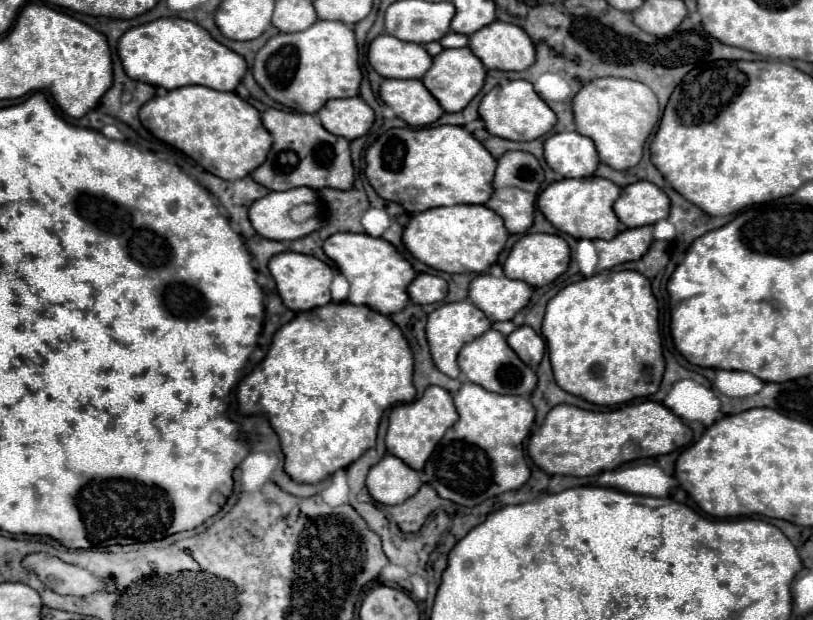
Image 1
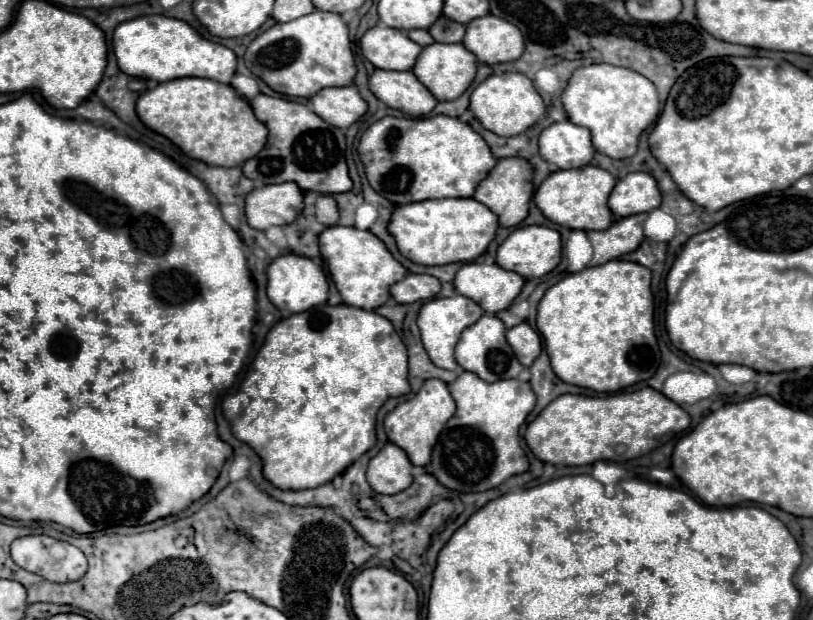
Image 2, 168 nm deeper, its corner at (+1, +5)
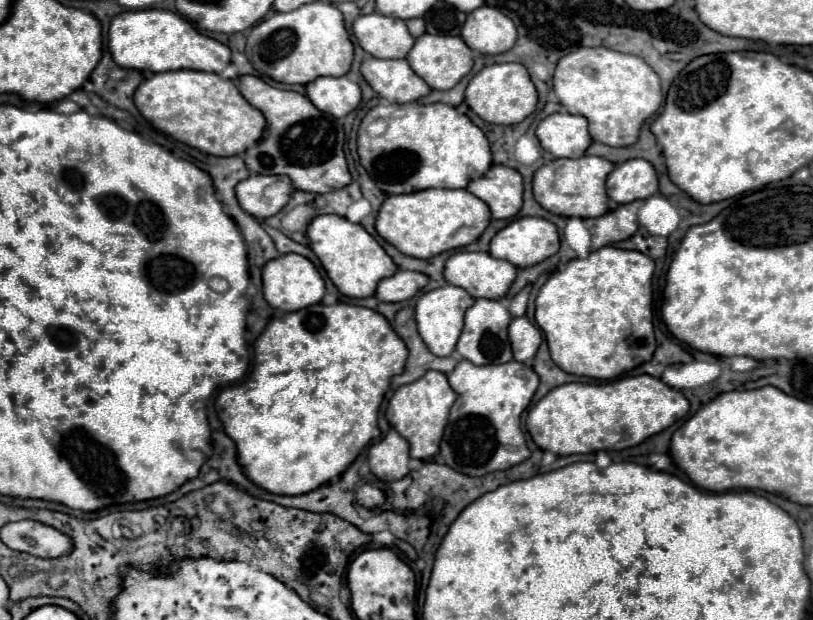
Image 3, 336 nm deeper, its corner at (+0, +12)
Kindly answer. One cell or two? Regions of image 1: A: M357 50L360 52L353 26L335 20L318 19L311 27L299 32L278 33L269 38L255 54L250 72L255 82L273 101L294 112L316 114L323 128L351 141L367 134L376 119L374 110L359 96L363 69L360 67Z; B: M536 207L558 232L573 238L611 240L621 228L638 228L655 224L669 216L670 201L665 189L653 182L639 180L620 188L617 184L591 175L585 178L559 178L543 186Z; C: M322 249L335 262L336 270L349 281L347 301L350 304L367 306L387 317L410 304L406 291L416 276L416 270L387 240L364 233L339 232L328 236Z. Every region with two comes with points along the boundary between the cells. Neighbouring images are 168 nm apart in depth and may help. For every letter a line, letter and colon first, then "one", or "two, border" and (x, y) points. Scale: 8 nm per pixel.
A: two, border (358, 95), (329, 99), (316, 113)
B: two, border (622, 189), (612, 204), (614, 214), (621, 226)
C: one

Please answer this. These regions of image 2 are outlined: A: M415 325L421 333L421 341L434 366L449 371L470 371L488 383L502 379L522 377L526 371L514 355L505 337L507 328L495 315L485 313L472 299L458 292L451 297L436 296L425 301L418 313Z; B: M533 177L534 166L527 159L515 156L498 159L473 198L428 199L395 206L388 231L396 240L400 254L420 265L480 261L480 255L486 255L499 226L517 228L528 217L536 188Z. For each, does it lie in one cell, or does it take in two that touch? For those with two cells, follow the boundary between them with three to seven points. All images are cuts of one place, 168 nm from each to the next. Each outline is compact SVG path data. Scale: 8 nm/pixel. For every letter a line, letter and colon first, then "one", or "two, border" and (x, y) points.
A: two, border (485, 313), (460, 334), (454, 346), (454, 358), (460, 370)
B: two, border (473, 198), (485, 204), (497, 216), (499, 225)

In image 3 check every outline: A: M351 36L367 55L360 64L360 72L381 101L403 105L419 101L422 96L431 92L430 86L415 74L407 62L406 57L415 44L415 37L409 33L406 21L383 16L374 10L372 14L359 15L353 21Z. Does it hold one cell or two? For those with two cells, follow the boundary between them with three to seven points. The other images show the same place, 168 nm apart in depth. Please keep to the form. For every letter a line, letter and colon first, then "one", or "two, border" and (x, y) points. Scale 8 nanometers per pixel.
A: two, border (367, 56), (386, 58), (405, 59)

